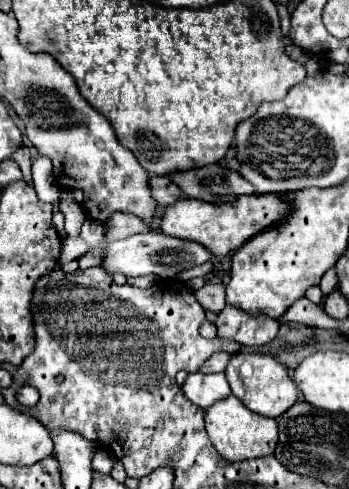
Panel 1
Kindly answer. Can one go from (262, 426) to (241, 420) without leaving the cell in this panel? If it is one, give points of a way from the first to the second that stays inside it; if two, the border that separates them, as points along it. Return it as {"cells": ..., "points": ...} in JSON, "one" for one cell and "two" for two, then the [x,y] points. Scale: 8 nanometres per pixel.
{"cells":"one","points":[[252,423]]}

